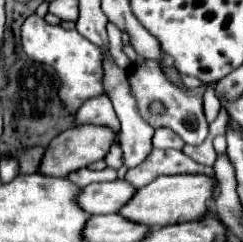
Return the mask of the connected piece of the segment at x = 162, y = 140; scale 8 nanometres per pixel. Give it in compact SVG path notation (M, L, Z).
M157 129L153 135L155 149L181 149L185 143L171 129Z

